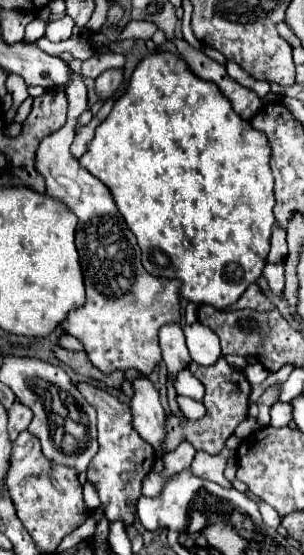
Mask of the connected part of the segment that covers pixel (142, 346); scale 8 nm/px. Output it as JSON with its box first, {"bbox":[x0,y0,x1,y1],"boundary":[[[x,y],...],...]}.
{"bbox":[36,75,182,375],"boundary":[[[74,75],[74,81],[70,81],[70,85],[66,87],[66,95],[68,95],[68,103],[70,103],[68,123],[62,129],[58,129],[56,133],[52,133],[50,137],[46,137],[46,141],[42,141],[36,149],[36,169],[46,181],[46,195],[54,201],[62,199],[62,203],[78,217],[76,247],[80,253],[80,265],[82,265],[84,283],[86,283],[86,305],[82,309],[76,309],[74,313],[70,313],[70,317],[62,323],[62,327],[66,329],[66,333],[78,337],[84,343],[90,361],[104,375],[110,375],[114,371],[128,371],[128,369],[136,369],[142,375],[150,375],[152,369],[162,361],[160,347],[158,347],[158,329],[166,323],[180,321],[180,285],[182,283],[172,281],[172,279],[152,277],[142,267],[140,247],[136,243],[136,237],[128,229],[120,211],[116,209],[110,191],[94,175],[86,173],[86,169],[80,167],[78,159],[74,159],[70,155],[70,145],[74,139],[78,117],[88,109],[88,91],[86,91],[82,77]]]}

